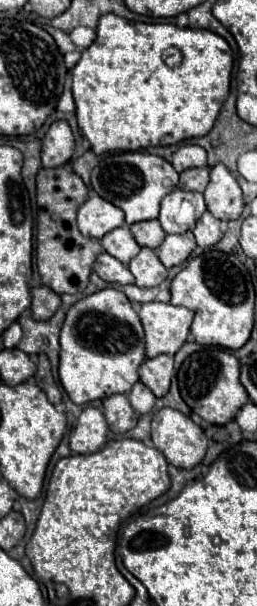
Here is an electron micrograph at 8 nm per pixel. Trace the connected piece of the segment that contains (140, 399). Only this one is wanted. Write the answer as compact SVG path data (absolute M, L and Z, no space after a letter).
M141 381L133 385L133 389L127 393L127 397L129 397L131 407L133 407L133 411L135 411L137 415L149 413L149 411L153 409L155 401L157 401L157 397L151 393L151 389L145 387Z

